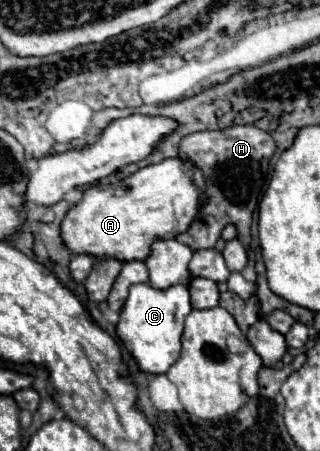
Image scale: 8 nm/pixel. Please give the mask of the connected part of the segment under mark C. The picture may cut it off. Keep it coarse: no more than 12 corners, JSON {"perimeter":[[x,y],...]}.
{"perimeter":[[134,284],[116,334],[138,368],[180,356],[188,286]]}

